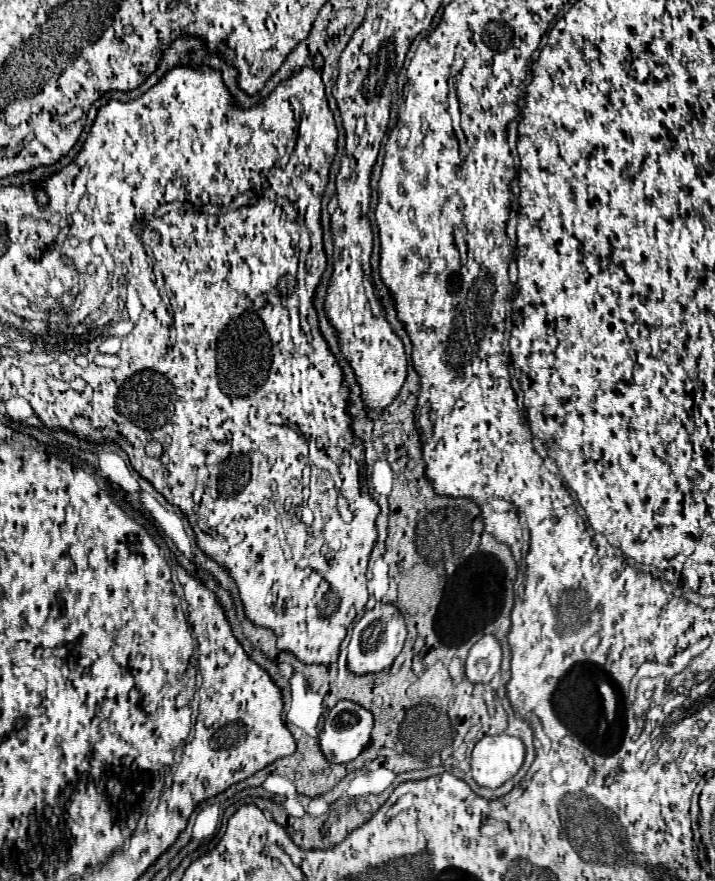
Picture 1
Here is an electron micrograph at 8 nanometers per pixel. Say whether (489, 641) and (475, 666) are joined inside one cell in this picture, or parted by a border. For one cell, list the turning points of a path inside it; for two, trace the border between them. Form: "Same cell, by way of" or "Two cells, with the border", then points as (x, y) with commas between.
Same cell, by way of (470, 664)

